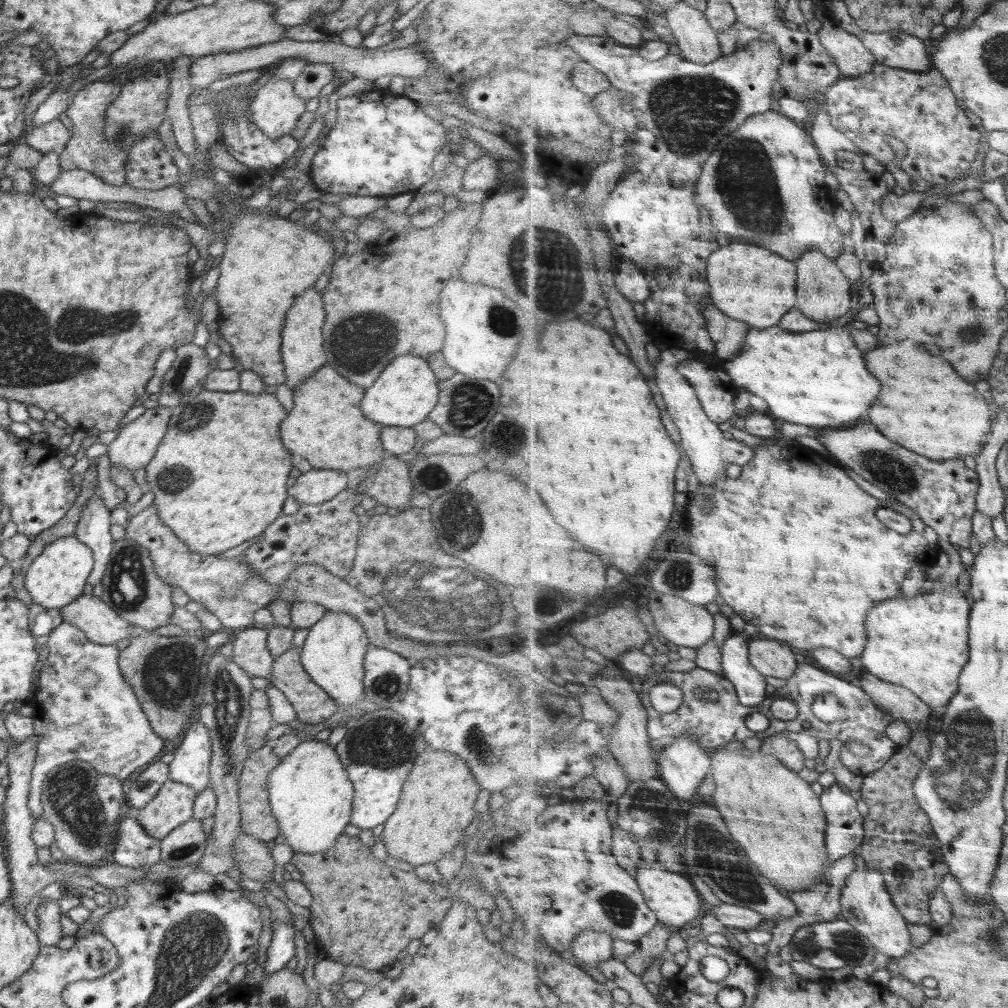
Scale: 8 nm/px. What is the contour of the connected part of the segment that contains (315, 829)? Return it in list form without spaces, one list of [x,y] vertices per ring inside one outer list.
[[[305,741],[292,750],[286,758],[282,758],[280,764],[270,772],[268,777],[269,803],[273,815],[278,821],[281,834],[286,837],[285,842],[294,851],[306,854],[316,854],[328,850],[335,845],[336,839],[344,833],[344,827],[351,824],[351,814],[353,806],[354,787],[348,778],[344,766],[340,759],[327,742]]]

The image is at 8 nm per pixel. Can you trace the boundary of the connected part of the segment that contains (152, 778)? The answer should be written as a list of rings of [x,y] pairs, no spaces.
[[[161,761],[150,764],[138,777],[127,778],[124,782],[126,802],[134,808],[146,806],[160,790],[160,787],[169,780],[170,768]]]

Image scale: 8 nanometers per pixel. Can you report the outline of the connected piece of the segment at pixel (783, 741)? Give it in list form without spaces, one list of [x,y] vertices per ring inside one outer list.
[[[779,733],[765,739],[760,750],[762,754],[776,756],[790,770],[800,772],[806,769],[806,754],[801,749],[799,742],[791,739],[786,733]]]

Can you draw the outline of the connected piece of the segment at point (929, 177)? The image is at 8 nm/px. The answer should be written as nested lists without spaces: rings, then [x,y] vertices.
[[[879,63],[870,74],[844,77],[829,86],[823,99],[835,120],[844,114],[866,112],[863,128],[867,139],[862,149],[885,167],[896,164],[894,158],[897,157],[886,137],[896,137],[906,143],[909,154],[899,160],[898,166],[911,178],[930,181],[937,186],[950,184],[957,178],[969,176],[978,158],[982,132],[968,118],[965,106],[958,104],[959,98],[951,82],[938,68],[920,72]]]

